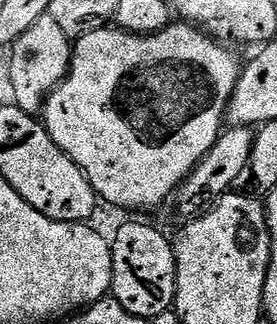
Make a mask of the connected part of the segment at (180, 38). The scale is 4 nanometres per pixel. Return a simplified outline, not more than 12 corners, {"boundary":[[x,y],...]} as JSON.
{"boundary":[[195,25],[75,39],[42,115],[101,203],[214,148],[242,62]]}

